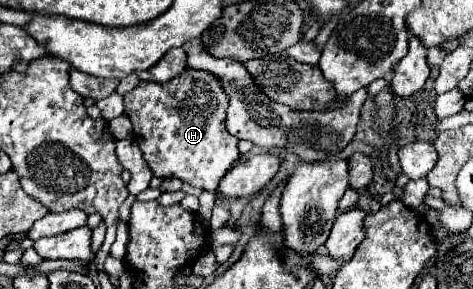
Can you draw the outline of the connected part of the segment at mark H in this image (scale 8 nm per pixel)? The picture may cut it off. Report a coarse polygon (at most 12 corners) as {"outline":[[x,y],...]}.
{"outline":[[186,68],[124,94],[158,178],[218,196],[240,160],[226,94]]}

